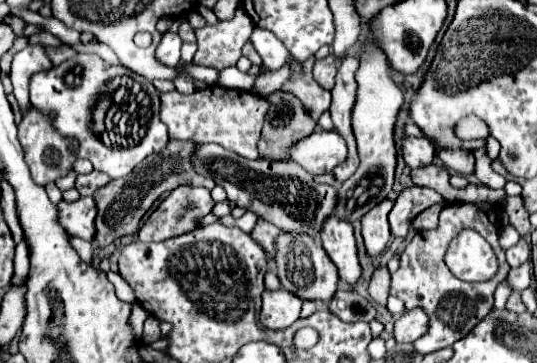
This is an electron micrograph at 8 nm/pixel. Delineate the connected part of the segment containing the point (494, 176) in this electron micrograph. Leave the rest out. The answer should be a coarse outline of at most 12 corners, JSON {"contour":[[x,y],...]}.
{"contour":[[485,149],[473,151],[475,177],[491,189],[503,189],[505,177],[491,169]]}

